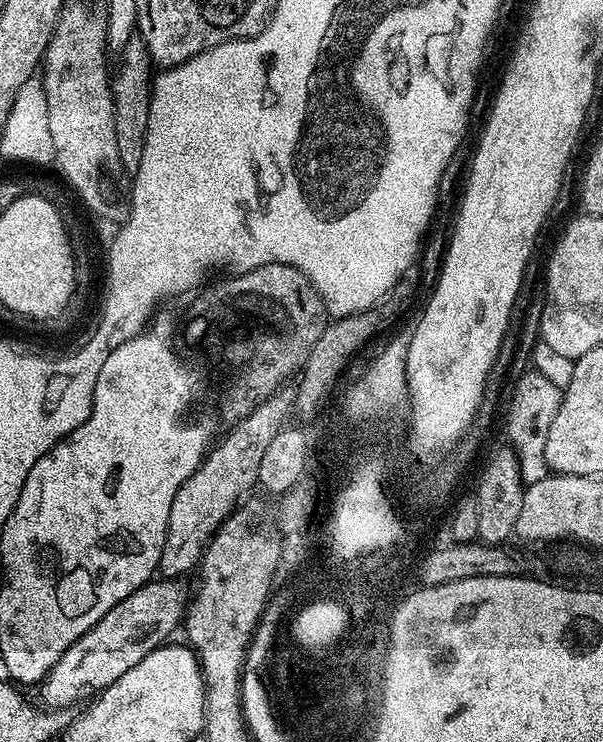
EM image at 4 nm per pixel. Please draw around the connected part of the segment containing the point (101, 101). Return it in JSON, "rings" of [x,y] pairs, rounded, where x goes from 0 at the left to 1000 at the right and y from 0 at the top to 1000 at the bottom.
{"rings":[[[119,3],[108,4],[106,9],[100,12],[100,23],[93,30],[93,39],[90,40],[80,65],[73,69],[73,80],[70,82],[70,112],[73,115],[73,144],[83,154],[83,174],[86,183],[91,185],[91,191],[98,198],[100,217],[103,221],[96,225],[96,232],[101,239],[114,249],[121,248],[123,252],[133,257],[129,260],[131,268],[139,268],[149,279],[159,286],[172,286],[186,275],[186,268],[191,267],[192,259],[186,255],[186,248],[179,244],[179,221],[187,224],[197,222],[199,214],[196,213],[196,191],[189,191],[189,164],[192,155],[186,147],[186,120],[182,117],[182,94],[172,88],[172,70],[179,65],[179,53],[176,51],[176,22],[171,15],[158,16],[153,11],[144,11],[139,5],[119,5]]]}

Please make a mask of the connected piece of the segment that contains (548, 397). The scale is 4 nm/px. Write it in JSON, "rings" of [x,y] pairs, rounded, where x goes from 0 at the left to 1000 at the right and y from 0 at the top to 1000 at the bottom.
{"rings":[[[892,497],[876,499],[861,509],[849,531],[849,546],[844,547],[839,558],[839,580],[847,593],[844,597],[861,617],[862,642],[871,654],[896,650],[912,639],[910,628],[904,623],[905,589],[934,534],[934,527]]]}

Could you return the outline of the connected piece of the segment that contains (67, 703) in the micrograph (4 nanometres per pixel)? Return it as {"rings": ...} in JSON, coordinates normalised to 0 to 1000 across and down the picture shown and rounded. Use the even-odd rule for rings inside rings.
{"rings":[[[259,779],[245,783],[229,795],[217,798],[196,817],[179,822],[136,860],[123,865],[103,885],[81,903],[63,925],[65,943],[75,953],[85,956],[118,953],[139,933],[171,931],[187,919],[194,918],[211,903],[226,898],[242,881],[267,872],[284,857],[292,846],[297,848],[310,826],[312,799],[299,792],[300,786],[290,780]]]}

